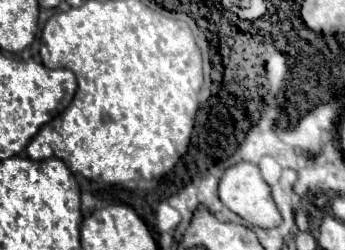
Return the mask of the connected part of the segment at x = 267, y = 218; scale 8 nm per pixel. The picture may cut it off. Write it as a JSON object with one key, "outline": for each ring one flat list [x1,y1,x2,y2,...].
{"outline":[[236,163,234,167,230,167,222,181,220,181,220,199,222,203,234,211,236,215,240,215,244,221,248,221,254,227,262,227,262,229,274,229,282,223,282,215,272,199,270,187,268,183,262,179,260,169,254,163]]}

